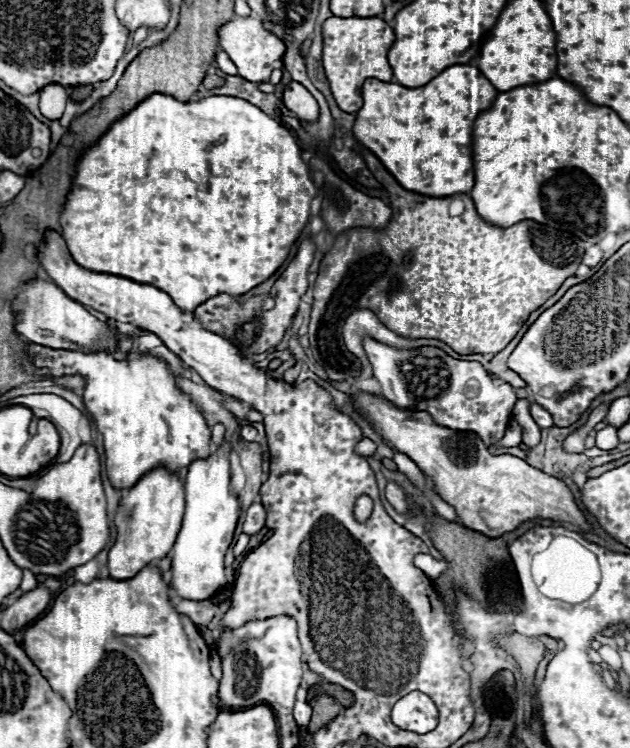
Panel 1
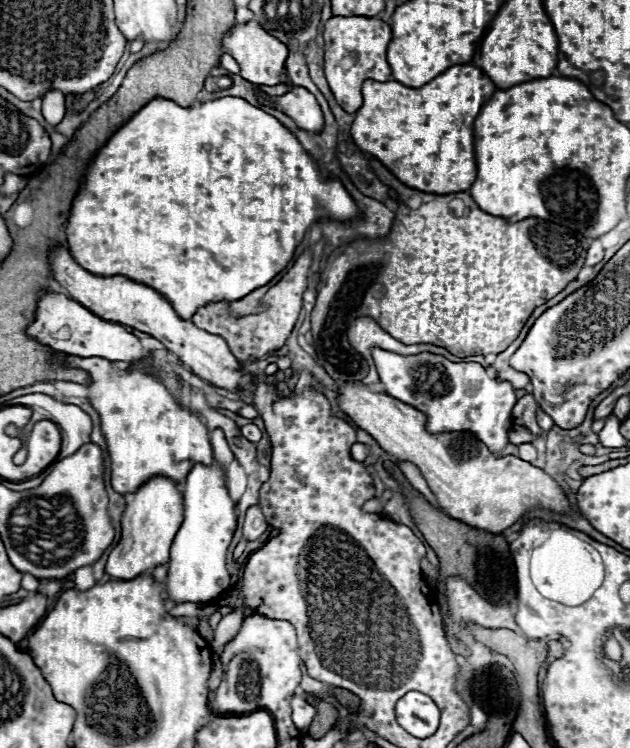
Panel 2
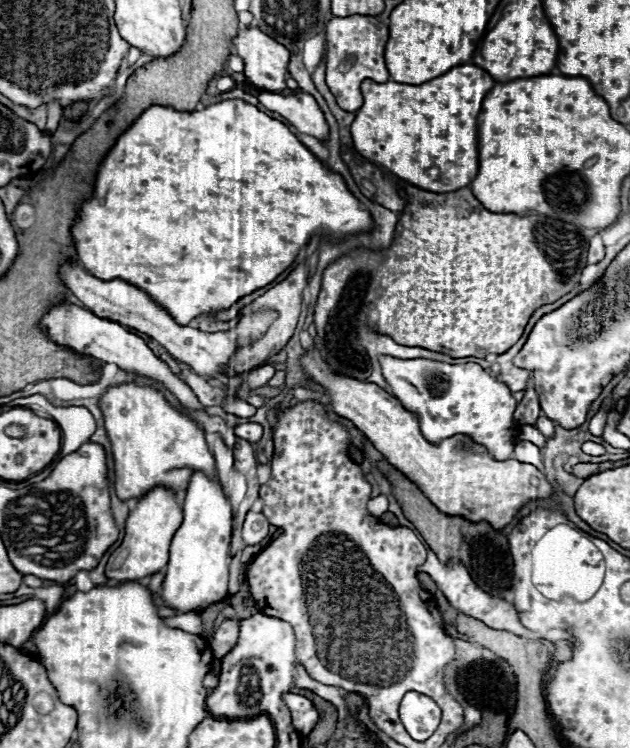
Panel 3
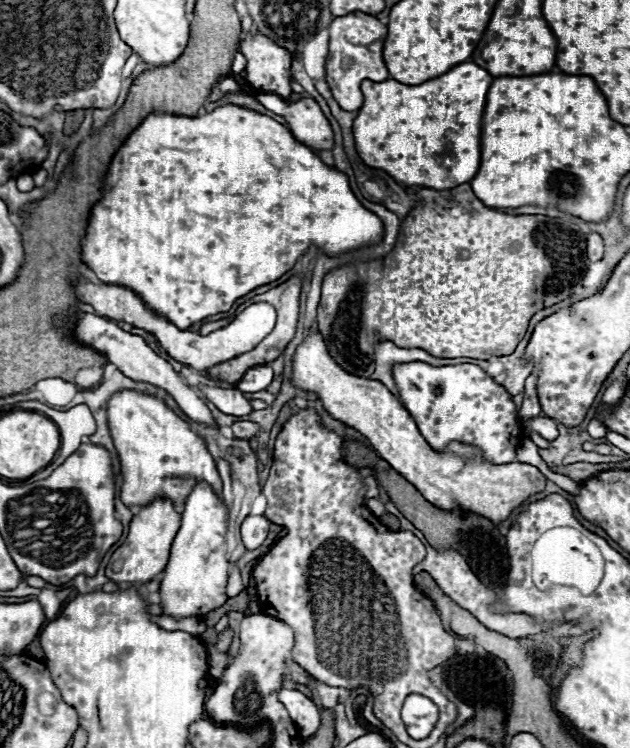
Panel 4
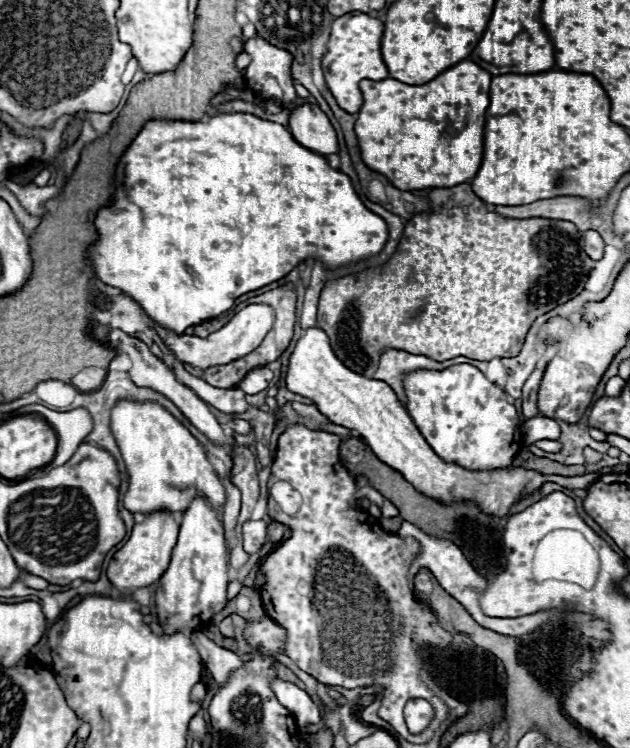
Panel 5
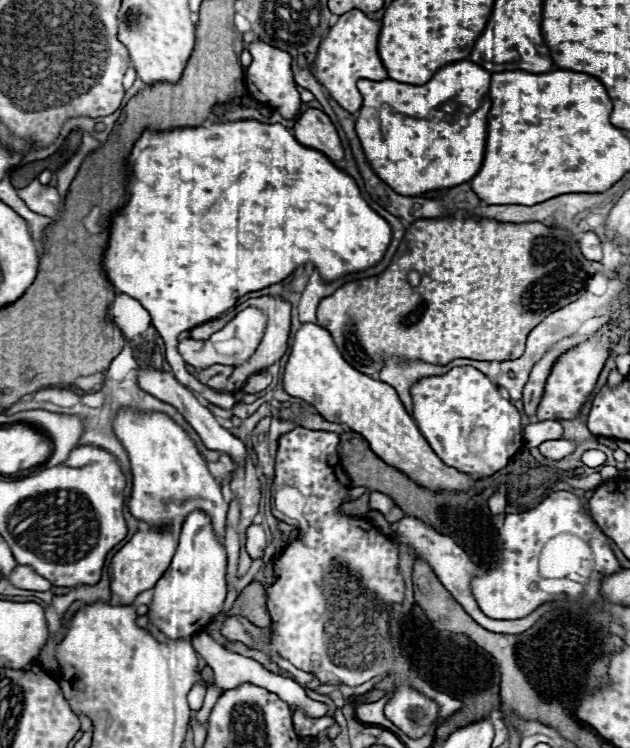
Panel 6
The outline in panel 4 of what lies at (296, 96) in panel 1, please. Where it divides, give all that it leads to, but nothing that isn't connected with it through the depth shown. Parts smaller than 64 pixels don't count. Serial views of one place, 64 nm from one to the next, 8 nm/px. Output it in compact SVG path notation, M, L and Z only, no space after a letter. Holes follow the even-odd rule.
M260 94L258 102L274 112L286 118L292 134L302 144L314 148L314 150L332 150L334 148L334 132L330 128L330 122L326 120L324 112L312 98L302 98L298 102L290 102L284 98L278 98L274 94Z

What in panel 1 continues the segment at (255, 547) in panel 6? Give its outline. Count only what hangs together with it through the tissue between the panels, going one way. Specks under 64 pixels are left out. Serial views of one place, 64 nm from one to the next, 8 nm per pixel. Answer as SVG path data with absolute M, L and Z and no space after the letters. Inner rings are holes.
M254 502L254 504L248 508L248 514L246 514L244 534L248 534L248 536L258 534L258 532L264 528L264 520L266 520L266 512L264 512L262 504L260 504L260 502Z

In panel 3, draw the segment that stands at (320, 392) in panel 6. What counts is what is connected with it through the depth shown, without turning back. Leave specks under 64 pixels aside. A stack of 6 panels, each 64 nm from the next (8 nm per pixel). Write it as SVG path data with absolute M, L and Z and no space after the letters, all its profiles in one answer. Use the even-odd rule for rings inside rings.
M318 348L306 350L300 358L300 366L308 382L324 386L330 396L332 410L350 420L396 470L410 478L426 494L426 498L438 506L438 510L446 514L462 514L472 522L486 520L500 530L528 500L550 496L550 482L532 464L518 460L498 462L486 452L484 446L462 434L442 440L440 446L430 444L420 432L416 416L408 412L398 398L382 390L378 384L332 372Z

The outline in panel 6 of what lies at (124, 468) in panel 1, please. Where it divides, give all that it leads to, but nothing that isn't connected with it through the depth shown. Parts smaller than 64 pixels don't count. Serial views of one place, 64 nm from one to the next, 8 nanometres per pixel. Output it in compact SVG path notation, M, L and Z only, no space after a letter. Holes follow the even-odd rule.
M134 410L118 412L114 432L124 444L132 466L132 494L128 502L130 512L152 528L172 528L178 532L190 512L202 510L210 516L214 532L222 542L228 504L224 502L220 484L208 472L206 460L190 436L162 412L140 414Z

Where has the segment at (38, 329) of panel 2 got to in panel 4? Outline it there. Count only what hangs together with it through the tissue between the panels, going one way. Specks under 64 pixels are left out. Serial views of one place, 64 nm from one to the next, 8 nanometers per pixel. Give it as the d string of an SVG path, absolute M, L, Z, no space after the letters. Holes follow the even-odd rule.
M80 312L80 318L78 318L78 324L76 324L76 338L86 344L86 346L92 346L94 350L102 352L108 356L110 362L114 362L128 378L132 378L134 382L148 382L148 384L154 384L162 390L166 390L174 400L176 404L180 406L180 410L192 418L194 422L198 424L204 424L204 426L216 426L216 420L212 418L208 406L204 400L198 398L198 394L180 382L180 376L178 372L174 372L174 368L164 360L160 358L140 336L136 334L130 334L130 332L124 332L118 324L114 324L112 320L104 320L100 316L94 316L94 314L86 314L86 312Z

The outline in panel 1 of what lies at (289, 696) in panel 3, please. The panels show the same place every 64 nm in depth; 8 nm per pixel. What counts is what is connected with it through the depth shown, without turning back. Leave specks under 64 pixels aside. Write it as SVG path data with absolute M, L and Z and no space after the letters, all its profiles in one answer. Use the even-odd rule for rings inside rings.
M298 700L296 706L294 706L294 720L296 720L296 724L298 724L300 728L306 728L308 722L310 722L310 716L312 716L312 708L310 708L310 704Z

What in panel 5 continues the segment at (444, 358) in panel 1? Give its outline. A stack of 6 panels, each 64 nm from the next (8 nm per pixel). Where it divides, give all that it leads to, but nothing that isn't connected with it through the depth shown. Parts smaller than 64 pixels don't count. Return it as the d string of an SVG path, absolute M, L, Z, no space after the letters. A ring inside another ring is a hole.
M470 364L450 366L440 372L420 370L406 374L404 390L410 416L444 462L458 464L466 470L496 470L510 466L522 448L520 420L514 404L506 400L506 394L494 382Z

